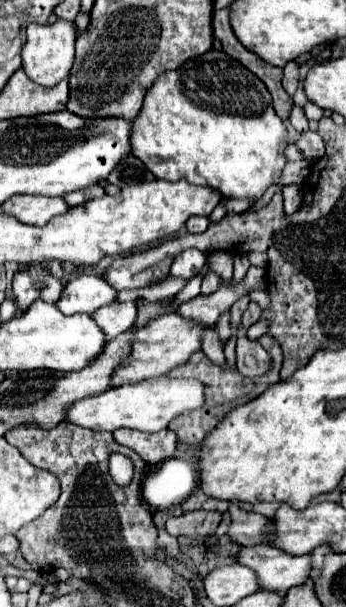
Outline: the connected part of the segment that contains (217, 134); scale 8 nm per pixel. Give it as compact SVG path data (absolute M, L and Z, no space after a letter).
M208 51L186 61L178 71L168 71L146 93L142 111L134 119L132 155L142 159L146 167L166 181L186 179L194 185L212 187L228 199L260 199L272 185L280 183L288 163L284 151L288 147L288 129L272 105L266 85L248 71L240 61L224 51Z

